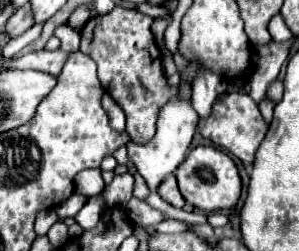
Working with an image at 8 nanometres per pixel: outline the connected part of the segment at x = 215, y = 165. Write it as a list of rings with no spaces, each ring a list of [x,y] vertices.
[[[197,146],[193,148],[185,162],[177,168],[177,180],[179,180],[179,190],[183,198],[193,204],[195,208],[203,212],[215,212],[223,208],[233,208],[241,196],[241,178],[239,170],[233,162],[231,156],[221,152],[219,148],[213,146]]]

